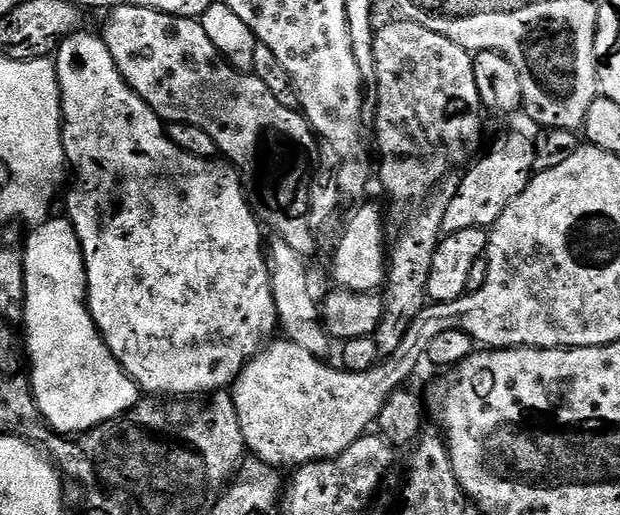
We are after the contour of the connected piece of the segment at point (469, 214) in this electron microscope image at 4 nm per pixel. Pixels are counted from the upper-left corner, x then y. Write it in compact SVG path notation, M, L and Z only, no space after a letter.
M509 135L494 145L465 176L453 195L453 200L441 211L441 230L445 235L459 233L459 229L490 228L503 209L527 189L533 170L533 144L530 136Z

